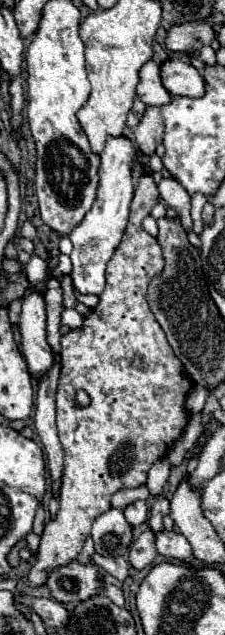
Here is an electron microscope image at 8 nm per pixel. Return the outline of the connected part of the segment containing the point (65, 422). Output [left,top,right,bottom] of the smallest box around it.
[28,176,192,588]

